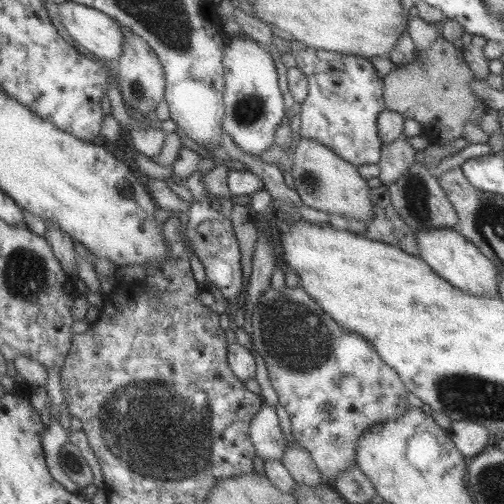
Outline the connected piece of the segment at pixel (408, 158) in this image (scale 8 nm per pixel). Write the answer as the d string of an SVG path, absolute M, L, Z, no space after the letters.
M405 136L397 137L389 143L381 145L379 154L379 174L381 185L389 186L414 163L416 150L407 141Z

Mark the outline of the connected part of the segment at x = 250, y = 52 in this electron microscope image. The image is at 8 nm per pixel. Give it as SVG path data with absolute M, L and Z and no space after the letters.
M233 38L223 49L223 106L222 130L245 153L260 156L275 142L275 129L285 116L283 97L278 87L277 66L273 58L253 40Z

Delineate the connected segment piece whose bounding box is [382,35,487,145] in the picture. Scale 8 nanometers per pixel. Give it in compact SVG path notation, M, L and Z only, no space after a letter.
M441 35L436 36L429 47L416 51L414 61L399 65L382 79L385 108L399 113L404 119L416 120L425 126L425 130L431 130L431 140L437 145L463 137L463 126L467 122L479 125L487 109L469 87L474 74L464 61L462 51Z

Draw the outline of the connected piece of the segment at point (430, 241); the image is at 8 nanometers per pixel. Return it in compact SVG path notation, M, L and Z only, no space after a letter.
M453 227L419 229L419 231L414 232L414 238L420 258L424 260L430 270L433 270L434 274L443 278L450 286L480 298L499 295L497 292L498 271L491 260L481 254L471 242L468 242Z

